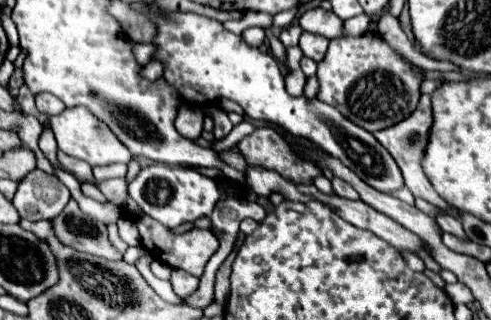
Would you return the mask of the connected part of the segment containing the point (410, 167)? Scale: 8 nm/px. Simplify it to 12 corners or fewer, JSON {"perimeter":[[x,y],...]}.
{"perimeter":[[432,99],[374,137],[398,163],[404,185],[448,211],[422,171]]}

